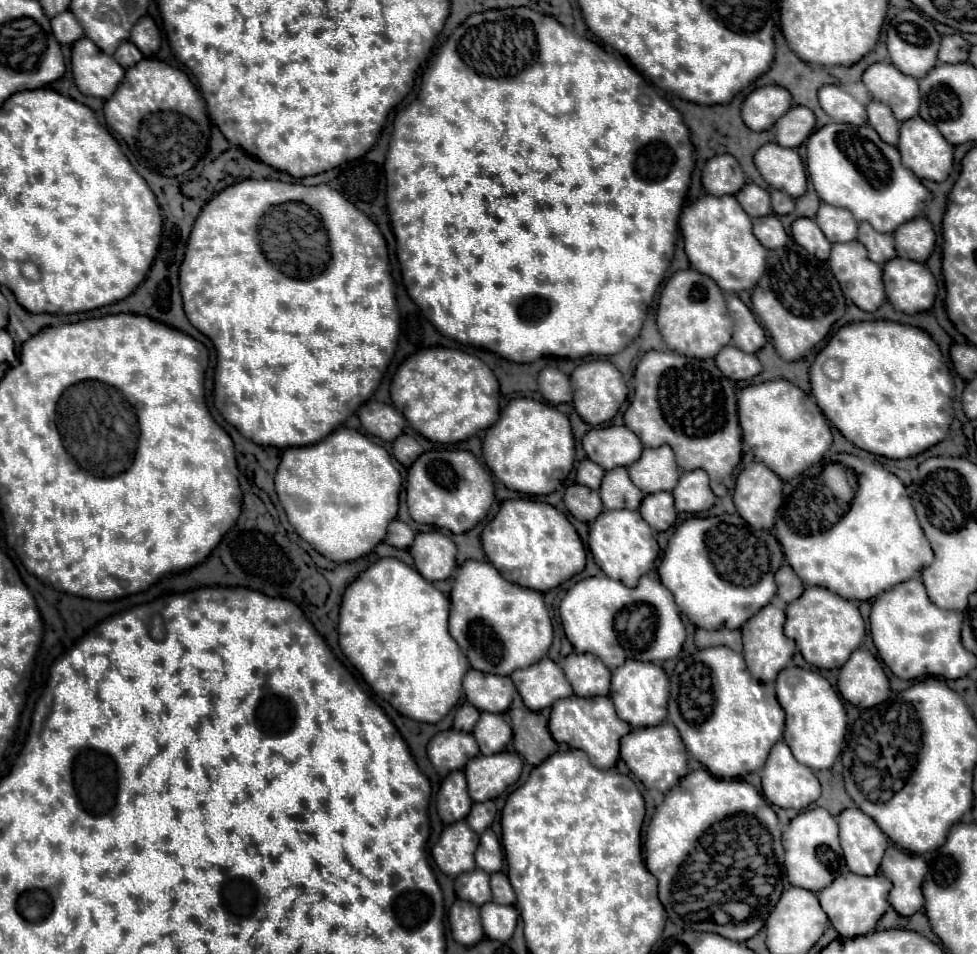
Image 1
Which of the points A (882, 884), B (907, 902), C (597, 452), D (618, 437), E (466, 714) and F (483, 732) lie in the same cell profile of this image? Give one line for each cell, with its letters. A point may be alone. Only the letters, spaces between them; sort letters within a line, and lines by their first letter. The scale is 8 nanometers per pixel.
A
B
C D
E
F

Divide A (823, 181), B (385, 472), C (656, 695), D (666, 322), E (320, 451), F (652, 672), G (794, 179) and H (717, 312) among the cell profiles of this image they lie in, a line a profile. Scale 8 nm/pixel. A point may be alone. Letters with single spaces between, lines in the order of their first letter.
A
B E
C F
D H
G

